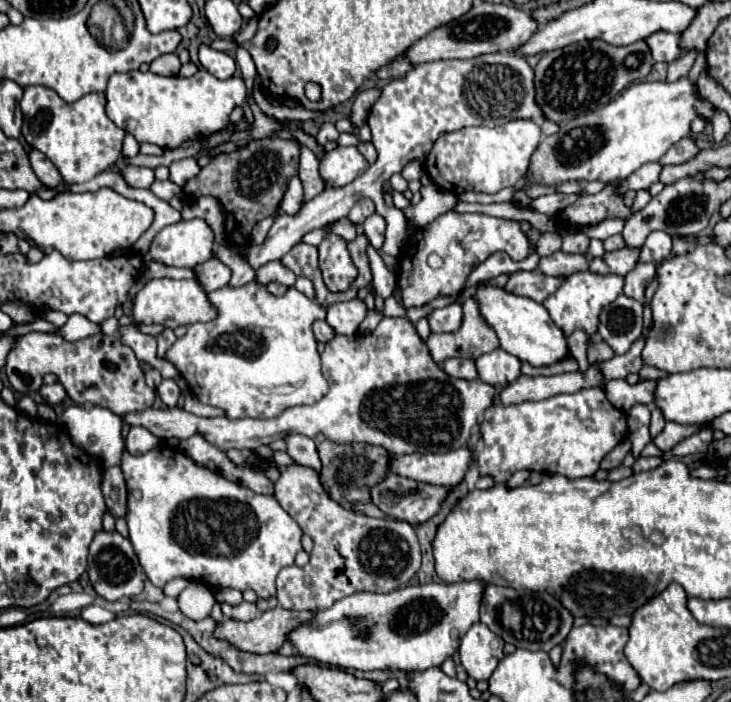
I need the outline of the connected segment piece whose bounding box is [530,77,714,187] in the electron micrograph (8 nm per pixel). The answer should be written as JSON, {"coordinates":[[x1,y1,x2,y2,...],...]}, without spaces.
{"coordinates":[[682,77,676,83,634,83,628,89,624,89,618,99,610,101,598,111,586,113,584,117,576,117,568,121,556,135,544,137,538,145,538,149,532,153,530,159,530,169,540,177,540,185,546,187,556,187,568,181,582,183,582,181,616,181,616,179,626,179,632,175,638,167,644,163,658,161,676,141,682,137,690,135,690,123,696,115,712,117,714,115,714,105,702,99,700,95,694,93,692,83]]}

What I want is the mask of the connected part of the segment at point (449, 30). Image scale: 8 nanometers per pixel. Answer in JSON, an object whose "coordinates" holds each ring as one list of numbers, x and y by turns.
{"coordinates":[[476,1,476,3,462,17,446,25,440,25,428,35,424,35,420,41,408,47,402,57,406,57,412,65,420,65,420,63,440,61,440,59,472,59,482,53,514,51,524,41,528,41,530,35,536,33,538,29,536,21,522,9,508,7,508,5,496,5,496,3,482,3,482,1]]}

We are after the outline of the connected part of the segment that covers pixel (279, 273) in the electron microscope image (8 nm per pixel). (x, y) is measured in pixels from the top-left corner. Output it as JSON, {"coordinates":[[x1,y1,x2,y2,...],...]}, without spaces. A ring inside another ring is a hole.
{"coordinates":[[272,261,268,265,262,265,258,271,256,271,256,281,258,283,280,283,280,285,286,285,286,287,292,287,294,281,296,281,296,275,284,267,280,261]]}

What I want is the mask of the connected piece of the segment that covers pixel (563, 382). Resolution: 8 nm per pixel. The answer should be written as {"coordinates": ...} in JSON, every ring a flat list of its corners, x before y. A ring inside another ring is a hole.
{"coordinates":[[590,365,586,373,564,373,554,377,526,377,520,375,514,383,502,389,500,401,502,405,514,405,522,401,542,401,552,395,560,393,576,393,586,387,598,387,604,385,602,373,596,369,596,365]]}

